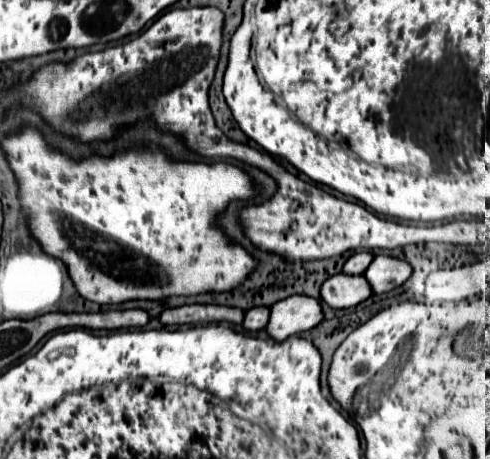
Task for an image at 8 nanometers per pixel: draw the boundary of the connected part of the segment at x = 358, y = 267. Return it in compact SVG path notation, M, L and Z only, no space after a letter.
M369 251L355 253L355 255L351 255L347 259L347 263L343 267L343 273L347 273L347 275L363 275L371 261L373 261L373 253L369 253Z

